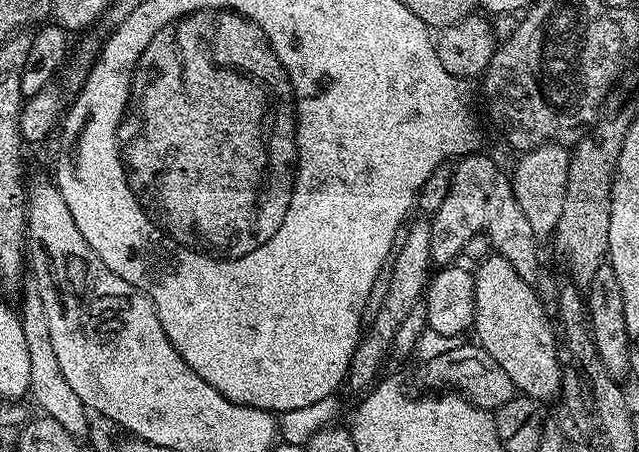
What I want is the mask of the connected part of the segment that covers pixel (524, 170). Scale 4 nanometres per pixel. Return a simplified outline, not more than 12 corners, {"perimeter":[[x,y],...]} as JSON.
{"perimeter":[[570,150],[522,152],[511,169],[531,231],[552,238],[567,199]]}

